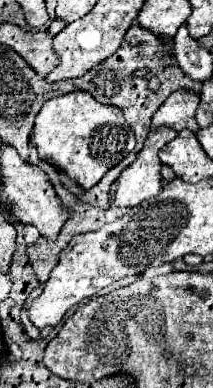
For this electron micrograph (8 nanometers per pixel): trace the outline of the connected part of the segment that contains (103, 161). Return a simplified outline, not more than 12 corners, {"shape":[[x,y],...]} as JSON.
{"shape":[[86,91],[46,101],[42,161],[94,187],[136,147],[122,109]]}

